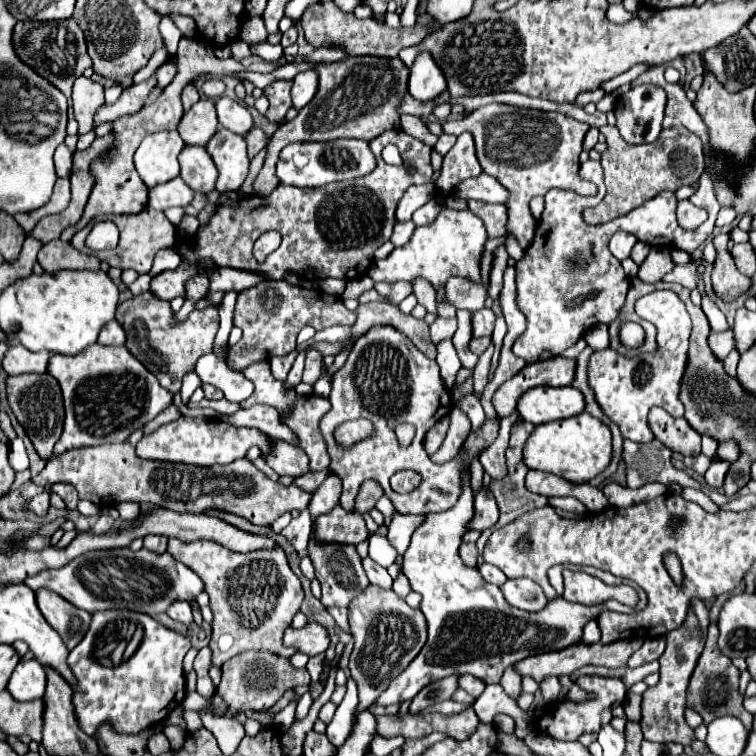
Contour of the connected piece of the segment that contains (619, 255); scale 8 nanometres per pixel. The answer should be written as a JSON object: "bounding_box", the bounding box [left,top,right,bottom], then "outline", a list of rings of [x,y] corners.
{"bounding_box":[610,233,636,259],"outline":[[[616,233],[612,239],[610,239],[610,253],[616,257],[616,259],[626,259],[630,255],[630,249],[634,247],[636,243],[636,237],[630,235],[630,233]]]}

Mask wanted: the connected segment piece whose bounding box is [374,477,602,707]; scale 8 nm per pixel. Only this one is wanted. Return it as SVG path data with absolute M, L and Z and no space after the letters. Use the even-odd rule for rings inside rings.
M464 479L464 491L458 503L442 513L428 513L426 521L414 531L408 551L404 553L404 575L412 589L422 595L420 609L428 621L428 641L418 657L388 685L376 699L374 707L402 703L418 695L428 683L444 679L444 675L470 673L484 683L500 683L504 671L540 651L562 651L582 641L584 625L602 611L600 605L586 607L568 603L562 597L550 601L542 611L520 611L506 603L496 585L484 583L478 569L464 567L458 557L460 539L466 533L466 523L474 515L474 495L470 479ZM540 623L546 623L546 631Z

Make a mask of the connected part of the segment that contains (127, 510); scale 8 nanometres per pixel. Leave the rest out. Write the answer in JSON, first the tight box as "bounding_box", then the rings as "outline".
{"bounding_box":[116,501,140,519],"outline":[[[124,501],[124,503],[118,503],[116,509],[118,509],[118,513],[120,513],[124,519],[132,519],[132,517],[138,515],[140,505],[138,505],[138,503],[132,503],[132,501]]]}

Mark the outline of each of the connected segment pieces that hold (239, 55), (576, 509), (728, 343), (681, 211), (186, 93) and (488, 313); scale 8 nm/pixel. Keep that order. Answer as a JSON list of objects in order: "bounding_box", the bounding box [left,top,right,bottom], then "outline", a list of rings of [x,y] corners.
[{"bounding_box":[230,39,252,59],"outline":[[[238,39],[238,41],[232,41],[230,43],[230,51],[232,51],[232,57],[234,59],[246,59],[246,57],[250,57],[252,55],[252,51],[250,51],[250,45],[248,43],[244,43],[242,39]]]},{"bounding_box":[548,497,586,513],"outline":[[[551,497],[548,503],[552,507],[560,507],[564,511],[572,511],[572,513],[586,513],[586,507],[574,497]]]},{"bounding_box":[708,331,734,359],"outline":[[[732,331],[726,333],[712,333],[708,337],[708,345],[712,349],[712,353],[716,353],[716,359],[726,359],[728,353],[734,349],[734,335]]]},{"bounding_box":[676,199,706,230],"outline":[[[688,199],[678,203],[676,215],[678,215],[678,223],[680,223],[680,227],[684,227],[685,230],[697,229],[704,221],[706,221],[703,220],[702,214],[698,214],[698,209],[692,205]]]},{"bounding_box":[182,85,200,111],"outline":[[[188,85],[188,87],[184,87],[184,91],[182,91],[182,103],[184,103],[184,111],[188,111],[188,107],[192,107],[196,101],[199,101],[200,95],[198,91],[196,91],[196,87],[194,85]]]},{"bounding_box":[472,307,496,337],"outline":[[[484,307],[472,315],[472,327],[474,327],[474,337],[484,337],[492,335],[496,323],[496,313],[490,307]]]}]

